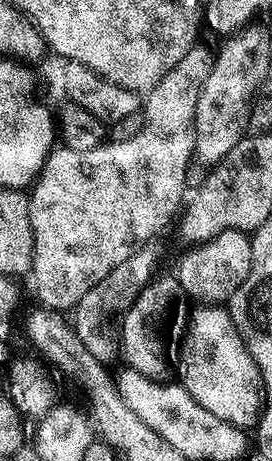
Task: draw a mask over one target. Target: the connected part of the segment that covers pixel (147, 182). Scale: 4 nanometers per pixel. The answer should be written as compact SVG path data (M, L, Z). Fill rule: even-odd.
M195 46L191 50L187 50L187 54L183 54L183 58L179 58L176 66L171 70L167 70L167 74L163 74L161 81L144 97L143 111L145 113L145 124L135 138L130 138L126 141L114 139L112 142L101 144L95 150L83 150L82 152L59 146L49 153L45 167L41 169L40 176L28 193L29 218L31 220L31 234L33 235L33 267L31 269L31 277L33 276L33 288L37 291L38 298L41 299L39 301L40 307L56 310L74 309L76 303L79 302L79 298L82 298L83 294L86 294L91 286L95 286L97 282L102 281L115 266L119 265L119 262L126 261L141 244L154 239L159 234L156 232L163 231L168 226L169 219L176 214L177 207L179 207L179 212L187 196L185 175L187 174L189 165L194 163L195 160L195 104L199 99L201 88L204 86L204 80L211 74L215 57L212 51L209 53L207 49L201 47Z

